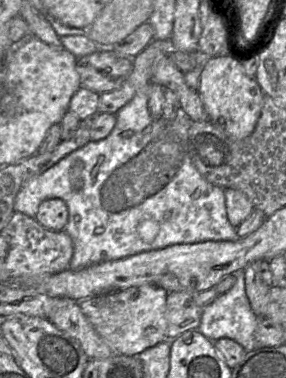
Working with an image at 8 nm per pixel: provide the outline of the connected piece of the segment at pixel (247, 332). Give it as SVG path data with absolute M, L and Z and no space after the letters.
M244 270L236 271L233 274L236 276L235 284L229 291L219 295L211 304L204 308L197 329L213 342L221 338L229 338L239 343L246 352L251 352L257 349L255 331L259 318L252 311L246 294Z

